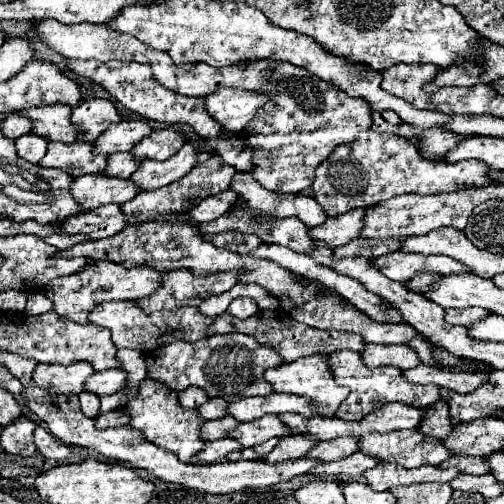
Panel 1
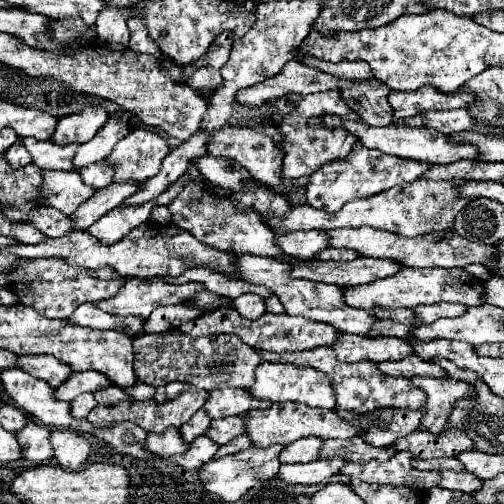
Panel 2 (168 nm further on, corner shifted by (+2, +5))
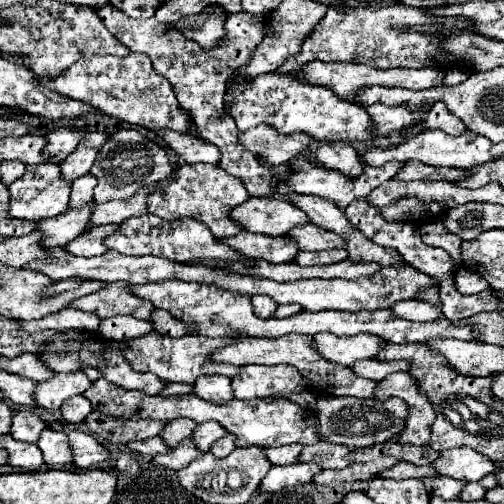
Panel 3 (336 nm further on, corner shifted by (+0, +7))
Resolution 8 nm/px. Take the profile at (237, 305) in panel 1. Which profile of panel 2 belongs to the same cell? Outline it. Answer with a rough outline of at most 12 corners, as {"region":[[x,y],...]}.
{"region":[[243,294],[233,300],[241,316],[257,320],[265,302],[257,294]]}

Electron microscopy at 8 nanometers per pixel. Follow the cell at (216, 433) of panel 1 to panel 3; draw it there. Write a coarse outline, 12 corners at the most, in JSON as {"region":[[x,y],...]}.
{"region":[[171,420],[159,432],[169,448],[189,438],[193,420]]}

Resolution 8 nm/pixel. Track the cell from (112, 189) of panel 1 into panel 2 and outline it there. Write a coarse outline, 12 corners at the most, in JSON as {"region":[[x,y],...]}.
{"region":[[45,170],[45,202],[73,214],[95,188],[79,172]]}

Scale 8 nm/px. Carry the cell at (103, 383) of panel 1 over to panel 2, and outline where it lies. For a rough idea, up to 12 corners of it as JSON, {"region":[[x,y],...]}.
{"region":[[75,372],[57,388],[57,398],[73,400],[99,392],[111,382],[99,372]]}

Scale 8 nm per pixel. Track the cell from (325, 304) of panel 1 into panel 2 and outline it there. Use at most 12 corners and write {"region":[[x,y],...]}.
{"region":[[237,254],[241,274],[279,296],[289,316],[367,336],[375,316],[341,288],[291,278],[279,258]]}

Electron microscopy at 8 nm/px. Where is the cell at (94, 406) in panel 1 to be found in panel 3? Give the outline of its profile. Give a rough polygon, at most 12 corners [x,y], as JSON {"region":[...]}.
{"region":[[83,394],[71,396],[61,406],[69,424],[81,424],[91,404]]}

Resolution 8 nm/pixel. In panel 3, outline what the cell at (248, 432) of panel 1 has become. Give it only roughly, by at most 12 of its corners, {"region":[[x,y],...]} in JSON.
{"region":[[203,422],[193,430],[195,448],[207,452],[209,446],[225,436],[219,424]]}

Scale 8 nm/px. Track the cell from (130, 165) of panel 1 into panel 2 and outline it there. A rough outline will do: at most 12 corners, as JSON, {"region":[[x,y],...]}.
{"region":[[93,162],[81,168],[85,184],[97,190],[113,182],[109,162]]}

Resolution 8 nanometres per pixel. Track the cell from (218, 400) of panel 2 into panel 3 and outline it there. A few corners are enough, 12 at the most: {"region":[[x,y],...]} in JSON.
{"region":[[199,376],[195,394],[213,404],[233,400],[231,378]]}

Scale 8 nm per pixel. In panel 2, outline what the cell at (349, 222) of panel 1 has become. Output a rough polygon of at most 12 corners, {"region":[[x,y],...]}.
{"region":[[327,230],[277,234],[285,254],[309,260],[329,248]]}

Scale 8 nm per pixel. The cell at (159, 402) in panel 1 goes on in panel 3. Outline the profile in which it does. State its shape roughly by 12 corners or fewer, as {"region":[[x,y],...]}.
{"region":[[159,436],[127,444],[135,452],[149,456],[169,450]]}

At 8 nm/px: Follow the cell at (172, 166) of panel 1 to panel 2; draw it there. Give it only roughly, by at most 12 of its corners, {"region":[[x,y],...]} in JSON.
{"region":[[113,182],[97,190],[71,216],[87,230],[103,214],[125,202],[143,184]]}

